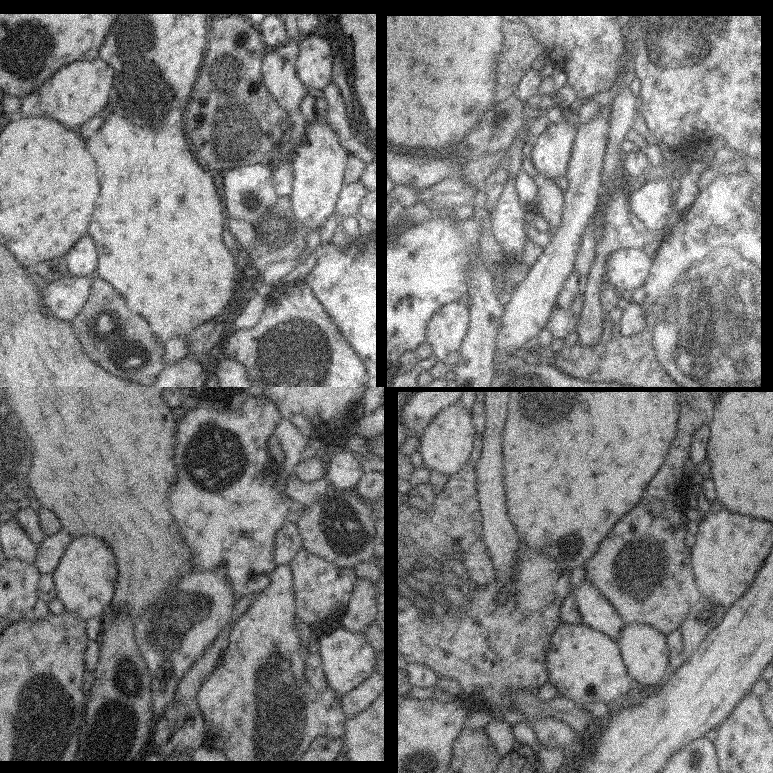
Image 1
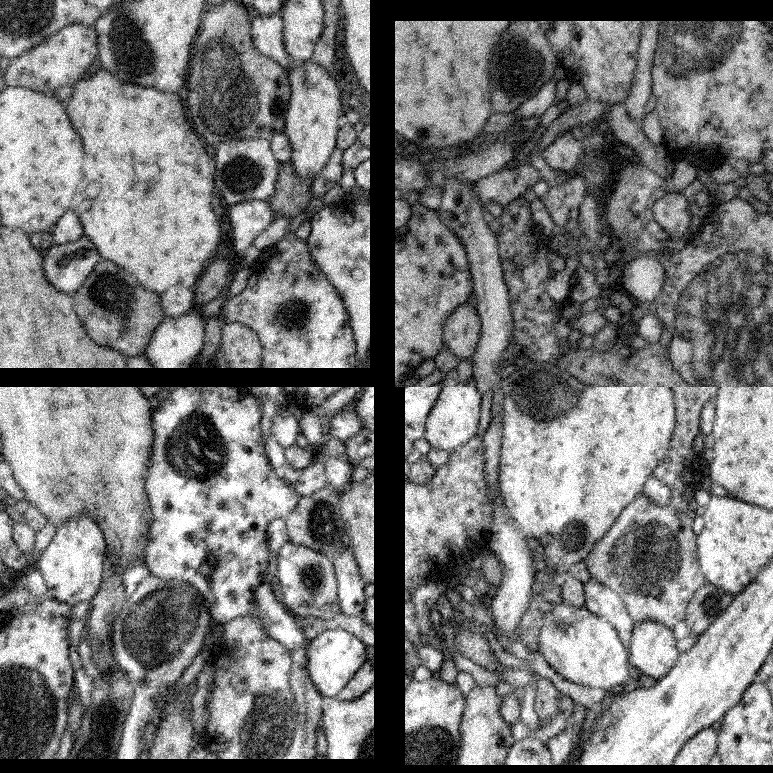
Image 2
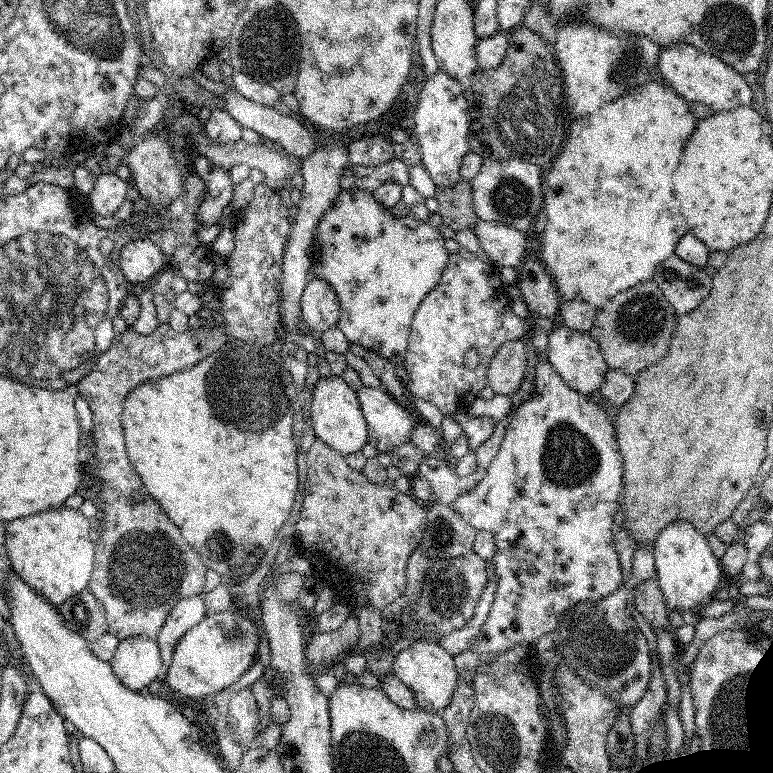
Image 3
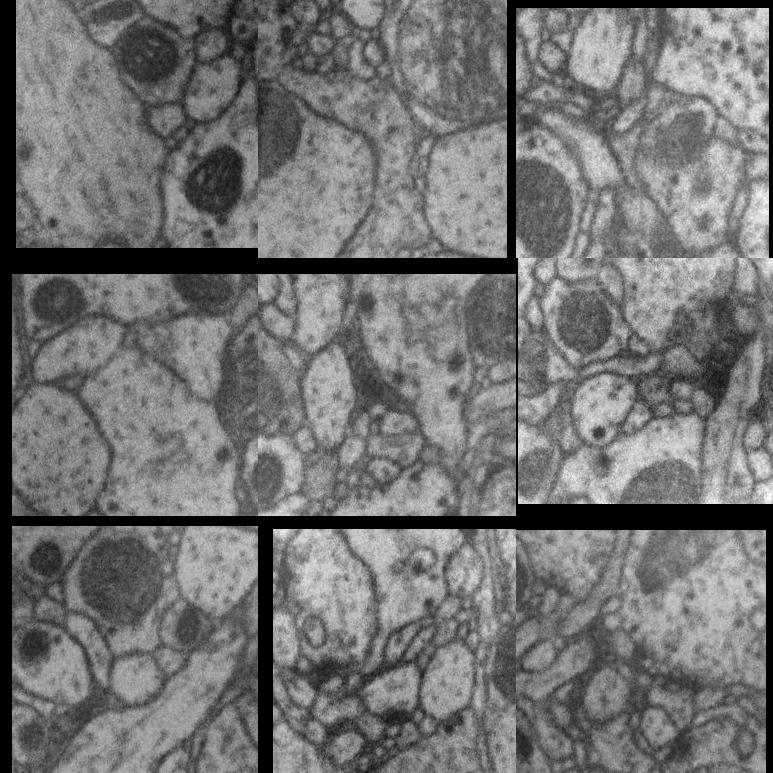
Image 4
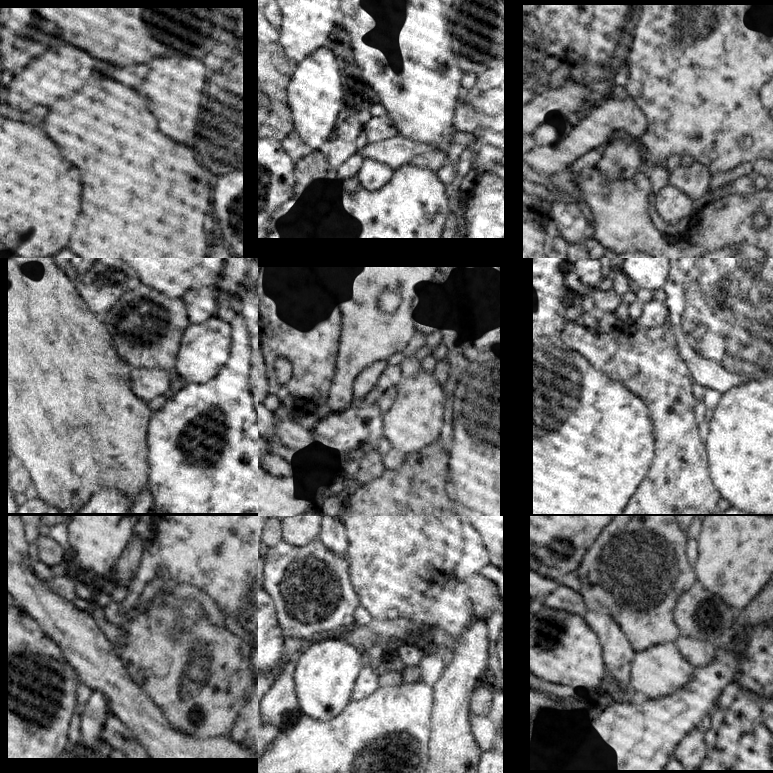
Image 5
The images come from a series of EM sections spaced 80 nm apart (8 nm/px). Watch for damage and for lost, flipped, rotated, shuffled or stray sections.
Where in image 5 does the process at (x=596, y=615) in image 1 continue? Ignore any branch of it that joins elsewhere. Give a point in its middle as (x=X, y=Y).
(x=617, y=651)

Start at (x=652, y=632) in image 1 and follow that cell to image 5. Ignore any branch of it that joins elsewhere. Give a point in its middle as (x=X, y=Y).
(x=663, y=671)

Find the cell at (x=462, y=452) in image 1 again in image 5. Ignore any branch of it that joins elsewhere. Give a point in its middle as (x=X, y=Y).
(x=416, y=420)

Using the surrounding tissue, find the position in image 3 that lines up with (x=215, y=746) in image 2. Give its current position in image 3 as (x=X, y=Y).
(x=544, y=760)

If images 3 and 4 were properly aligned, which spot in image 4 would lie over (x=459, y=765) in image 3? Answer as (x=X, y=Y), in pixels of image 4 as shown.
(x=573, y=495)

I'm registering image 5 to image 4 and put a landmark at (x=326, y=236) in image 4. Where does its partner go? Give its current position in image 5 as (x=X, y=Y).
(x=611, y=493)

